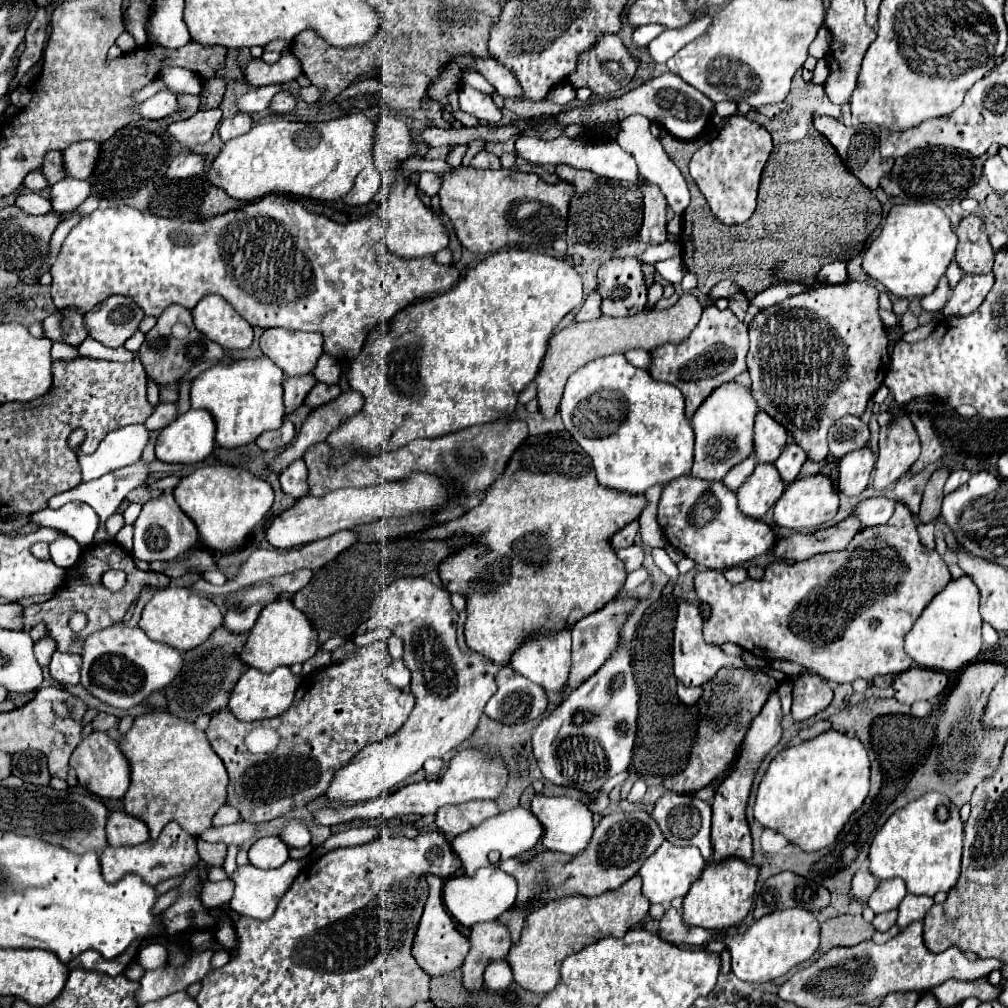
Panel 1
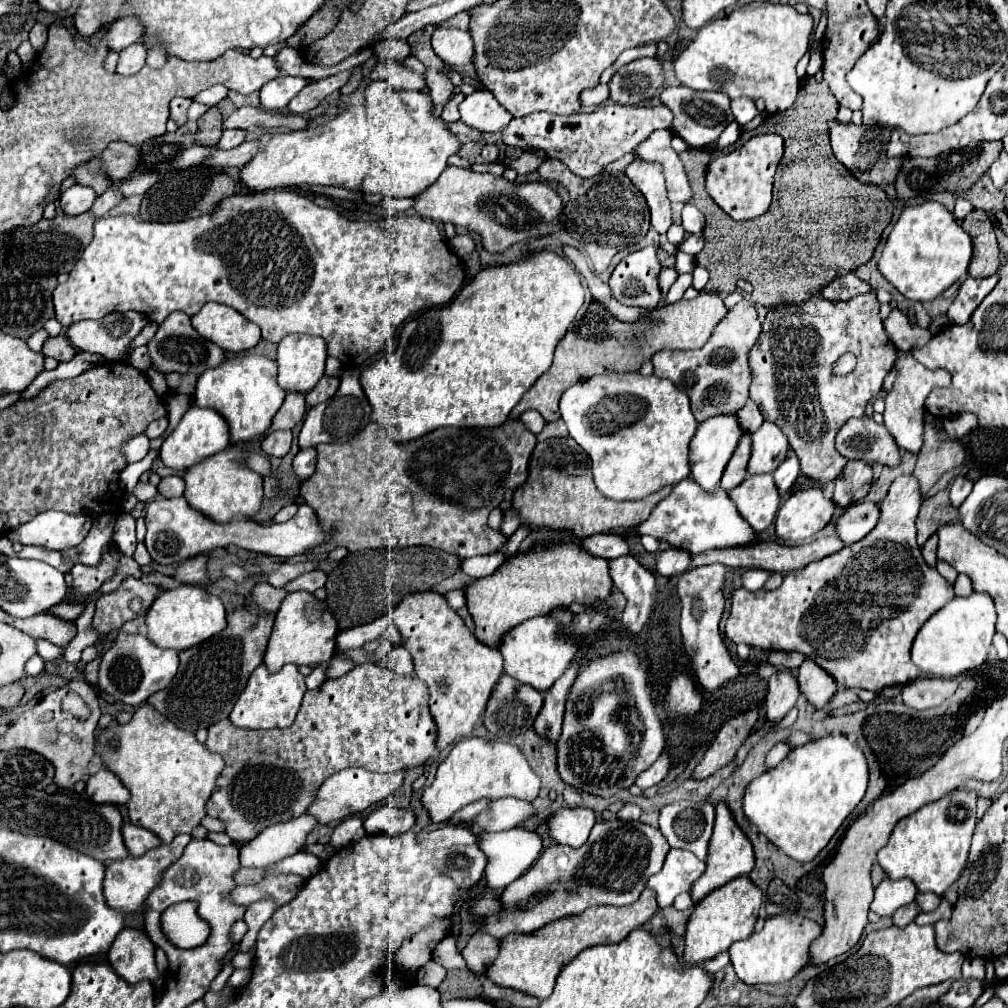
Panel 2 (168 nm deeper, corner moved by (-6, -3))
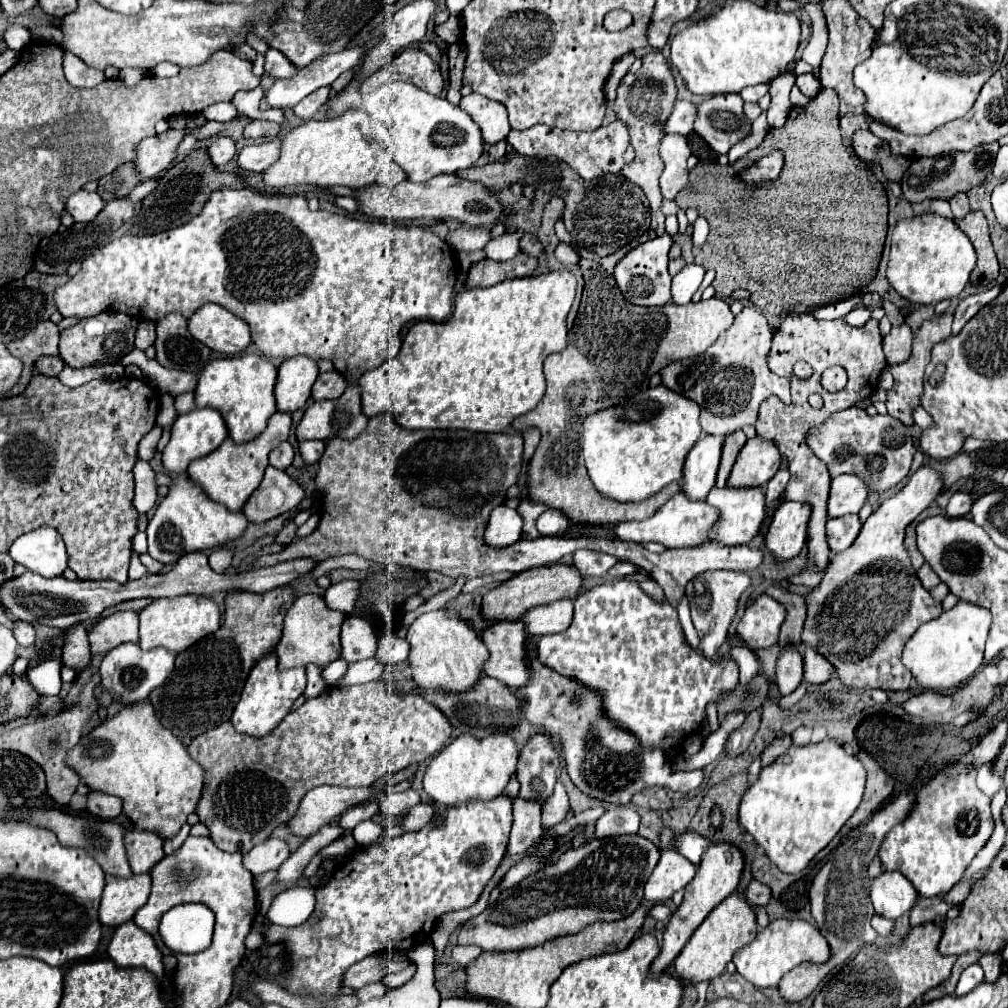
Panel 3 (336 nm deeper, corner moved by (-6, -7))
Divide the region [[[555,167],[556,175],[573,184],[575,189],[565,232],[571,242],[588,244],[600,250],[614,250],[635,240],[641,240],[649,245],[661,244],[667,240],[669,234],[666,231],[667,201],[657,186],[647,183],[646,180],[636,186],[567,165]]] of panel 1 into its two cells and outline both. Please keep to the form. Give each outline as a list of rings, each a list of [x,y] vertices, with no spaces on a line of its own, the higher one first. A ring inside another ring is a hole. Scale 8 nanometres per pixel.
[[[572,166],[555,167],[556,175],[565,182],[573,184],[575,189],[565,232],[571,242],[588,244],[600,250],[614,250],[639,240],[643,224],[643,194],[639,186],[597,176],[589,170],[580,170]]]
[[[643,180],[639,184],[643,194],[643,224],[640,228],[639,240],[649,245],[661,244],[668,238],[667,201],[657,186]]]

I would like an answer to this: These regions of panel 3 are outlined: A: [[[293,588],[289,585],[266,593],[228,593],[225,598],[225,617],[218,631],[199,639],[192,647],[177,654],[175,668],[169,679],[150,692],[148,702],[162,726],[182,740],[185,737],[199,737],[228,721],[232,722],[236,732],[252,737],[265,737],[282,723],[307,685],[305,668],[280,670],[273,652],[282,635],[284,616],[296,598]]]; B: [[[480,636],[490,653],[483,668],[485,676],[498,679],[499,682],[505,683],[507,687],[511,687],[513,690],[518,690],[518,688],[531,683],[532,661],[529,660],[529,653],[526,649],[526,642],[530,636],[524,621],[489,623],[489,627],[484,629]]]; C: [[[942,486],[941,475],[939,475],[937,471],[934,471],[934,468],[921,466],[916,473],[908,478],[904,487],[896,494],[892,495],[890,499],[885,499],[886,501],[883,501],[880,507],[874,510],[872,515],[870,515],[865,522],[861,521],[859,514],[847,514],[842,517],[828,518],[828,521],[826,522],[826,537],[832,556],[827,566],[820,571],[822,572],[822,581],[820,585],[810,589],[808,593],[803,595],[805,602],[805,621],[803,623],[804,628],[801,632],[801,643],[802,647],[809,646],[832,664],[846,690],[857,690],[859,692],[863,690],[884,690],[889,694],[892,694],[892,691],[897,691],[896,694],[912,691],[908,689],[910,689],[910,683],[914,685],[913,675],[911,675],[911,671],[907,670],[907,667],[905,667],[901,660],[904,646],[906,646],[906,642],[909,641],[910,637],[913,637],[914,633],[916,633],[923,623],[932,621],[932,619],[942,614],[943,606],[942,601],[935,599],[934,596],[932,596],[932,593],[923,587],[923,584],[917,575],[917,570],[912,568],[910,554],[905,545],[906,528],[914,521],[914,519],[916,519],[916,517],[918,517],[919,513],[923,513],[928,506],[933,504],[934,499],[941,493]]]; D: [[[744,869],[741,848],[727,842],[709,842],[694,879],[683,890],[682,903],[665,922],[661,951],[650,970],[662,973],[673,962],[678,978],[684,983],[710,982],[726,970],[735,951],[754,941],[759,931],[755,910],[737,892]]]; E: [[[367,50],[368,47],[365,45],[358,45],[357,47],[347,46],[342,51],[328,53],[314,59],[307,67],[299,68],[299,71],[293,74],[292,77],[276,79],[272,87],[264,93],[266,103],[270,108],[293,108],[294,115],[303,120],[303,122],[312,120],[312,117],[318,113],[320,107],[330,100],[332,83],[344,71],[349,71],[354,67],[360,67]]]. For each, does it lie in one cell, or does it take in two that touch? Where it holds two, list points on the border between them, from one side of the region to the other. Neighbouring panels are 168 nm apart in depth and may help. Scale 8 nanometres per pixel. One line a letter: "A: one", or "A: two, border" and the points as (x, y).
A: two, border (273, 652), (268, 652), (249, 671), (241, 694), (231, 712), (230, 720)
B: one
C: two, border (863, 522), (853, 543), (844, 550), (832, 554)
D: two, border (736, 892), (728, 894), (699, 923), (673, 961)
E: two, border (330, 86), (325, 85), (317, 88), (292, 107)

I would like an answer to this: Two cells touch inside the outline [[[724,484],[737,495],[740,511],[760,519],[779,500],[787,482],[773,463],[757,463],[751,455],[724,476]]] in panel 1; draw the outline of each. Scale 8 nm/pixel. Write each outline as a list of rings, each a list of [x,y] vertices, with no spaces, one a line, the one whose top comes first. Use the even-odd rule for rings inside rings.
[[[751,455],[748,459],[740,462],[735,468],[732,468],[731,472],[728,472],[724,476],[724,484],[729,490],[732,490],[734,493],[740,488],[746,480],[753,474],[754,469],[757,465],[757,456]]]
[[[757,463],[753,474],[735,492],[740,511],[749,518],[760,519],[779,500],[787,482],[773,463]]]

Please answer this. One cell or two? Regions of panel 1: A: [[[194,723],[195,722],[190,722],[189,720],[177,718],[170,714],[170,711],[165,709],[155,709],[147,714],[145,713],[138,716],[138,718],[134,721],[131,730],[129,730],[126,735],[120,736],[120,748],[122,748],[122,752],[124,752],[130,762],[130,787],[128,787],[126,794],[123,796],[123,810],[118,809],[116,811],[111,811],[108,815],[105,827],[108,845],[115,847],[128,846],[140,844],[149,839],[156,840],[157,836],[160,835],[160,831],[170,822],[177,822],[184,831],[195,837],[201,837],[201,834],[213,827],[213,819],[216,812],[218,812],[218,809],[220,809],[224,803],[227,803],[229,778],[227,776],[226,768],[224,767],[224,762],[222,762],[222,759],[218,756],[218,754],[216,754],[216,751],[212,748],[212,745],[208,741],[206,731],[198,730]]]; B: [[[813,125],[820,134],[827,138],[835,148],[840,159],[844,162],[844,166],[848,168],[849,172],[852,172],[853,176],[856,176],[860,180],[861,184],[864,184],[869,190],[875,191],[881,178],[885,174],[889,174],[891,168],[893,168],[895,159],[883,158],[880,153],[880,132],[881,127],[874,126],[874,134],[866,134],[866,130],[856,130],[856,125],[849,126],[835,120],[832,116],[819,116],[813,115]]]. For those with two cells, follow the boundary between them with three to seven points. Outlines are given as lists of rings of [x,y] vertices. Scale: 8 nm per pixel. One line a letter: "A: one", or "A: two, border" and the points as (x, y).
A: two, border (122, 810), (138, 817), (147, 825), (149, 838)
B: one

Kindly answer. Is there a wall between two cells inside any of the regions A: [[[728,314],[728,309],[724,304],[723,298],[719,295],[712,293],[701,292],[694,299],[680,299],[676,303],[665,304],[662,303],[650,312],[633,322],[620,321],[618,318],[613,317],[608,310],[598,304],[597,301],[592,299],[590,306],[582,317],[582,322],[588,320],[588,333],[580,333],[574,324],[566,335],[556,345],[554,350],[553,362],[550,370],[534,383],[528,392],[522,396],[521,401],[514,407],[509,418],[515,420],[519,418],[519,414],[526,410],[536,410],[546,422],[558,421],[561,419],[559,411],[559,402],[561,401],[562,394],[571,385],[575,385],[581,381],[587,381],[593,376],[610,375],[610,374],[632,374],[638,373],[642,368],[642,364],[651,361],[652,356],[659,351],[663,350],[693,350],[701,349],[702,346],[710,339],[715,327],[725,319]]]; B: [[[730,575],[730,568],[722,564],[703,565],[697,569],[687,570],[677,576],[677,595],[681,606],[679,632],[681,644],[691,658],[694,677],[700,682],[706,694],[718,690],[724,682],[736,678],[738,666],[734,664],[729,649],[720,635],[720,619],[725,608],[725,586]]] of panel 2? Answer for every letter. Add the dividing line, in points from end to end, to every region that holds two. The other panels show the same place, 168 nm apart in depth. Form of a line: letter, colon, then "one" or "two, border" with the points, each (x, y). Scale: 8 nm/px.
A: one
B: one

